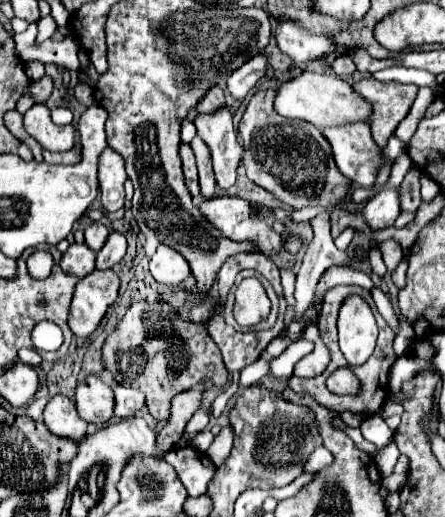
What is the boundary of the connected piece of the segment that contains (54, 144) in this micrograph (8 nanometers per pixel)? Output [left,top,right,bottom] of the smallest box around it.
[25,103,75,151]

